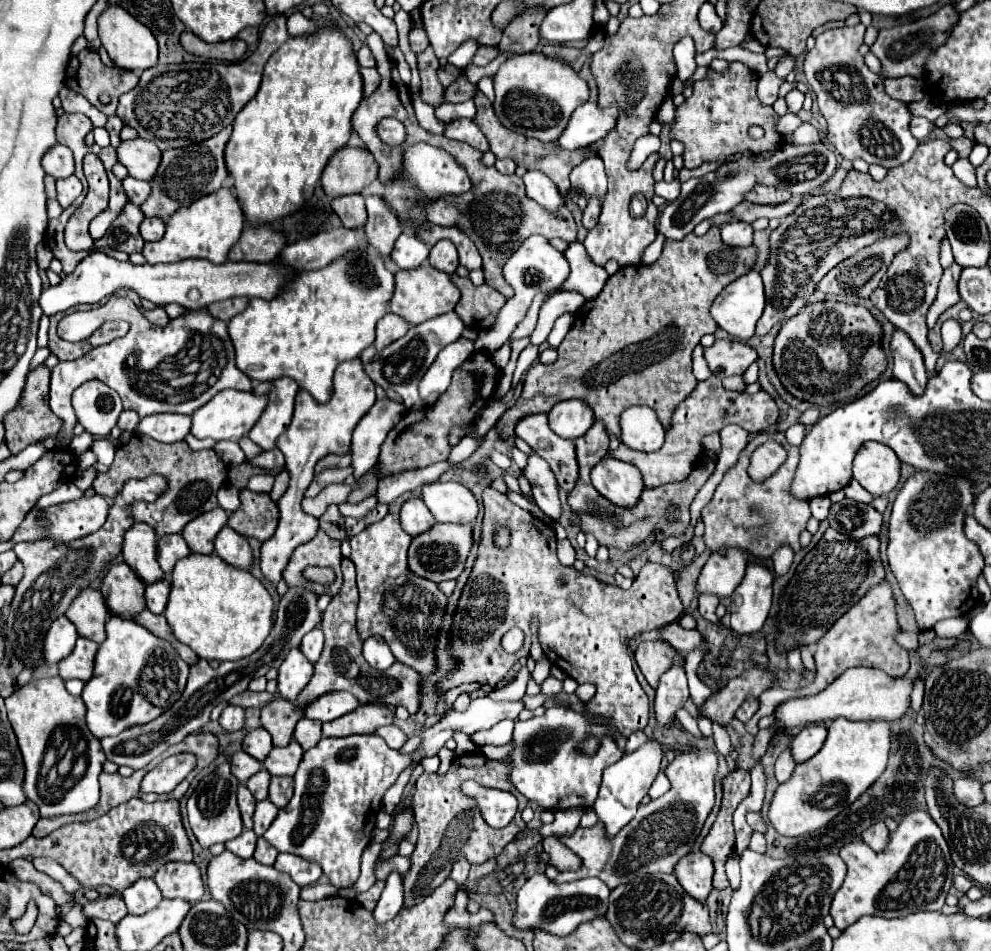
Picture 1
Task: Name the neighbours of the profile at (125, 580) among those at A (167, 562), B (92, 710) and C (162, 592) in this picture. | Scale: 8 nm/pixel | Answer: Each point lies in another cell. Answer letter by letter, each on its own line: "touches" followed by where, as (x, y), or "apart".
A: apart
B: touches (121, 616)
C: touches (144, 596)

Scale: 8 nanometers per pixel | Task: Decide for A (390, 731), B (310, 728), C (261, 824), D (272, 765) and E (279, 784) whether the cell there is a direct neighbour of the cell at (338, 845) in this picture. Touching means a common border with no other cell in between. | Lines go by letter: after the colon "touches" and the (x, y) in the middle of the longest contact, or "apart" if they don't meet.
A: touches (386, 742)
B: touches (315, 745)
C: touches (271, 823)
D: touches (299, 763)
E: touches (292, 794)

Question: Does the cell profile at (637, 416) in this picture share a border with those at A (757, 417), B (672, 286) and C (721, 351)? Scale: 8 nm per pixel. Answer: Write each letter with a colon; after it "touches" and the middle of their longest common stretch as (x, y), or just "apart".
A: touches (646, 451)
B: touches (639, 405)
C: apart

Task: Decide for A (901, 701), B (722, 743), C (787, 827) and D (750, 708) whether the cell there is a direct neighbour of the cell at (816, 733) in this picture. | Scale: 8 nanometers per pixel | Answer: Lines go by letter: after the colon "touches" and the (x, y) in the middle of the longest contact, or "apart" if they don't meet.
A: touches (809, 725)
B: apart
C: touches (817, 751)
D: apart

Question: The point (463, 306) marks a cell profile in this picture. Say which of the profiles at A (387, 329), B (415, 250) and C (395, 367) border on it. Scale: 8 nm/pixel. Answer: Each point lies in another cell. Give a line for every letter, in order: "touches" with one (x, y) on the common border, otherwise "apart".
A: apart
B: apart
C: touches (460, 318)

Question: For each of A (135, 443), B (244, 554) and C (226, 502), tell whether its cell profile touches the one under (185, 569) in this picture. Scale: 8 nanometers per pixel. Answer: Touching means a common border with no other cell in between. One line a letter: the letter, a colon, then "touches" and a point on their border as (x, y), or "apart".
A: apart
B: touches (228, 562)
C: apart

